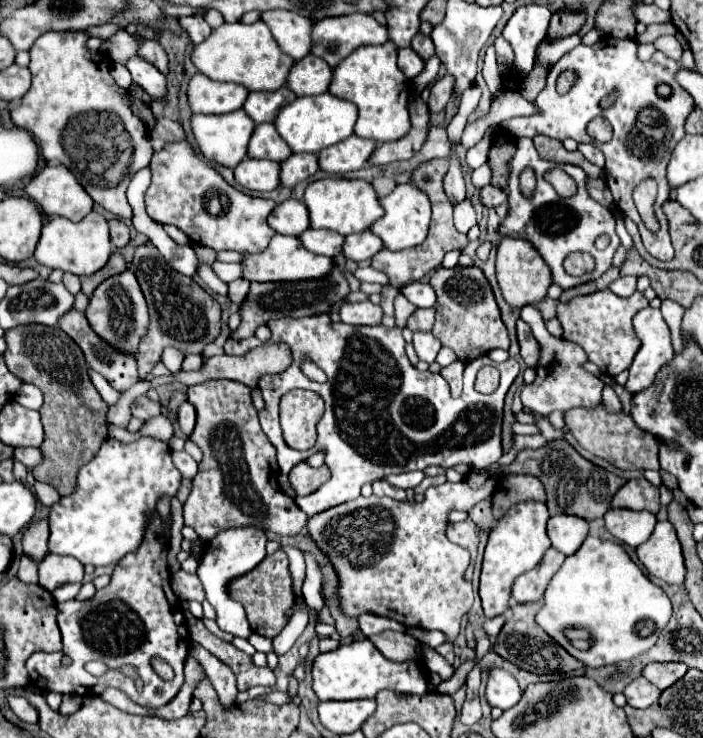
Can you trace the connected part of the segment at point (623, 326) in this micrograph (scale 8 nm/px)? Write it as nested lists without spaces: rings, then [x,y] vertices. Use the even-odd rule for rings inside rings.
[[[601,290],[595,294],[579,296],[567,304],[559,302],[557,306],[557,320],[563,326],[563,338],[569,342],[575,342],[587,352],[587,360],[597,364],[603,374],[617,376],[623,370],[627,370],[639,350],[639,338],[633,330],[633,316],[647,308],[649,302],[641,292],[635,292],[627,298],[621,298],[613,294],[611,290]]]

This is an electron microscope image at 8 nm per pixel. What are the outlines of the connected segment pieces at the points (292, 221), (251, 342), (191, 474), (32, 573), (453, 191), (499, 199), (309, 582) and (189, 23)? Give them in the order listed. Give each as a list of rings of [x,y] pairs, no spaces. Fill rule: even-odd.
[[[285,200],[269,216],[269,224],[279,234],[301,236],[309,226],[309,212],[301,200]]]
[[[255,336],[253,338],[245,338],[245,340],[229,338],[225,342],[225,354],[247,354],[249,350],[253,350],[257,346],[259,346],[259,340]]]
[[[185,450],[173,452],[173,464],[177,466],[177,470],[181,472],[183,478],[187,478],[187,480],[193,480],[195,478],[197,464],[195,464],[195,460],[191,460],[191,456],[187,456]]]
[[[23,556],[17,578],[23,580],[23,584],[37,584],[37,578],[39,578],[39,576],[37,576],[37,564],[35,564],[31,558]]]
[[[455,146],[451,148],[451,156],[449,156],[449,172],[447,172],[443,184],[445,184],[445,194],[447,194],[447,198],[449,198],[449,202],[451,202],[453,206],[465,200],[465,182],[463,182],[461,164],[459,164]]]
[[[485,186],[479,190],[479,198],[481,198],[481,204],[485,208],[497,208],[501,204],[507,202],[507,194],[499,188],[491,188],[491,186]]]
[[[303,552],[305,564],[307,564],[307,576],[305,576],[305,584],[303,584],[303,598],[311,608],[321,608],[323,606],[323,598],[321,598],[321,570],[313,558],[311,552]]]
[[[183,16],[179,18],[179,24],[187,30],[193,44],[203,42],[211,34],[211,26],[203,20],[203,16]]]

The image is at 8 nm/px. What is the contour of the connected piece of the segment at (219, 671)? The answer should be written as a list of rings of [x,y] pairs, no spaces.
[[[191,644],[189,656],[195,656],[203,664],[205,674],[211,686],[215,688],[221,706],[225,710],[233,708],[237,698],[237,686],[235,686],[235,674],[227,668],[227,664],[223,664],[221,660],[215,660],[215,656],[211,656],[211,652],[207,652],[201,644]]]

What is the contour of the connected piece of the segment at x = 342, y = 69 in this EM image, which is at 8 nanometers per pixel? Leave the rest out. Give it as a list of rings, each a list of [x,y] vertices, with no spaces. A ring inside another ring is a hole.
[[[393,42],[357,48],[333,70],[329,92],[357,104],[359,120],[355,124],[355,134],[361,138],[373,138],[377,142],[393,142],[403,138],[411,128],[407,110],[409,80],[397,68],[397,46]]]

